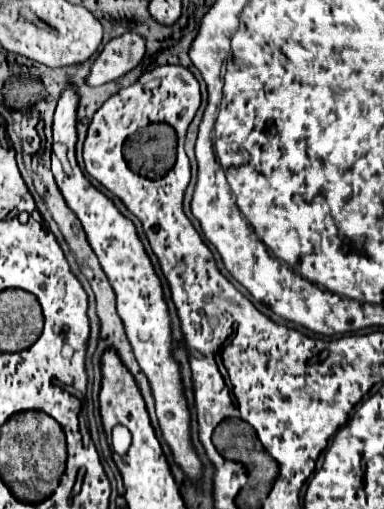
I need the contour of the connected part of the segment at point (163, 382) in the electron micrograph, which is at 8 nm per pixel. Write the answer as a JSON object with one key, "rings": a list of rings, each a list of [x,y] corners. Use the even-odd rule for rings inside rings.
{"rings":[[[65,88],[61,94],[61,100],[55,110],[55,120],[53,120],[53,176],[55,182],[65,196],[67,206],[77,214],[77,218],[83,224],[83,230],[87,234],[87,240],[97,254],[103,272],[109,278],[109,284],[117,296],[117,314],[121,316],[125,324],[125,334],[133,346],[135,358],[149,378],[151,392],[155,398],[155,412],[159,420],[161,434],[165,442],[171,448],[175,464],[185,472],[185,476],[201,488],[201,478],[203,478],[203,464],[191,444],[191,414],[187,408],[187,398],[183,390],[183,378],[181,378],[181,368],[179,362],[173,358],[171,350],[171,316],[169,308],[163,296],[163,286],[161,280],[151,264],[149,254],[145,252],[143,242],[139,240],[135,224],[125,218],[117,206],[101,194],[81,172],[77,160],[75,160],[75,142],[77,142],[77,102],[79,96],[75,94],[73,88]]]}

